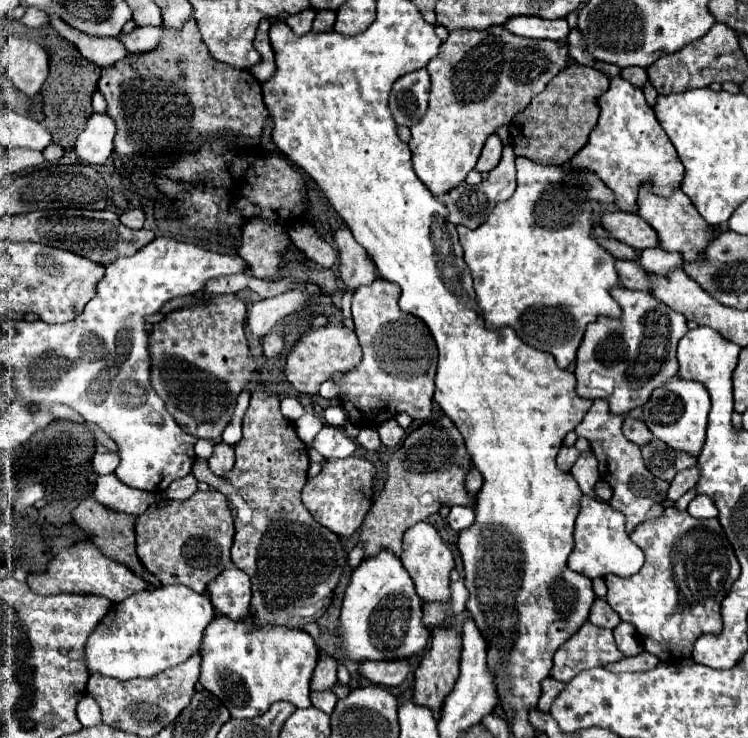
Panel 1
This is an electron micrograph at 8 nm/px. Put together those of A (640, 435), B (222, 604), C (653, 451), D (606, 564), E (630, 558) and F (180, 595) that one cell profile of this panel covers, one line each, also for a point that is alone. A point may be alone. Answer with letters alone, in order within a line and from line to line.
A
B
C
D E
F

